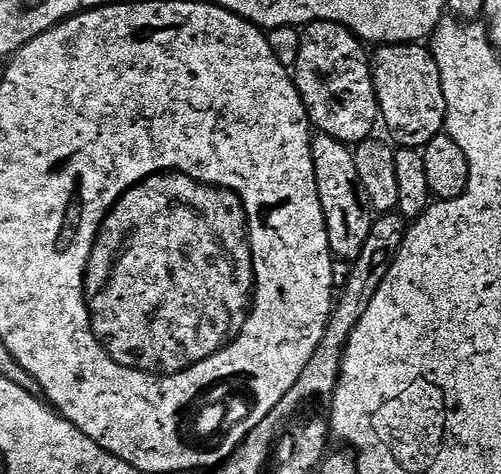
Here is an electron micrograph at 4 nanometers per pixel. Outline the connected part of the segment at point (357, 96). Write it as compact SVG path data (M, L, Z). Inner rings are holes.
M313 20L300 33L296 88L304 99L311 127L349 146L369 139L381 119L380 103L372 81L372 65L365 45L350 29L329 20Z

